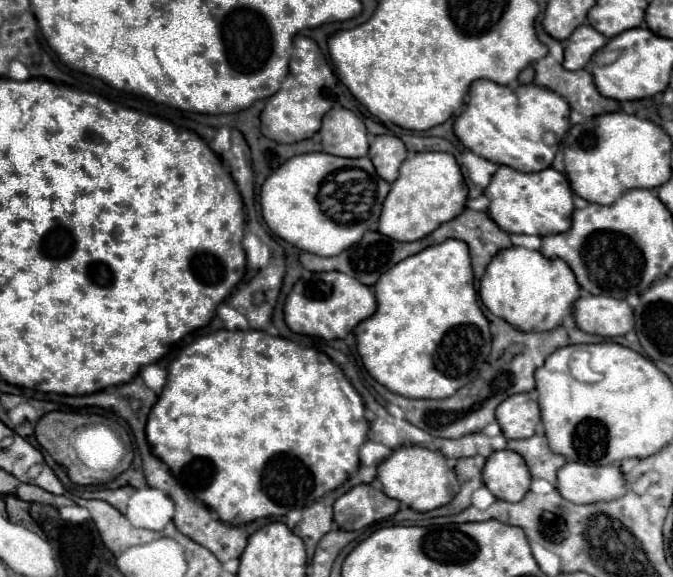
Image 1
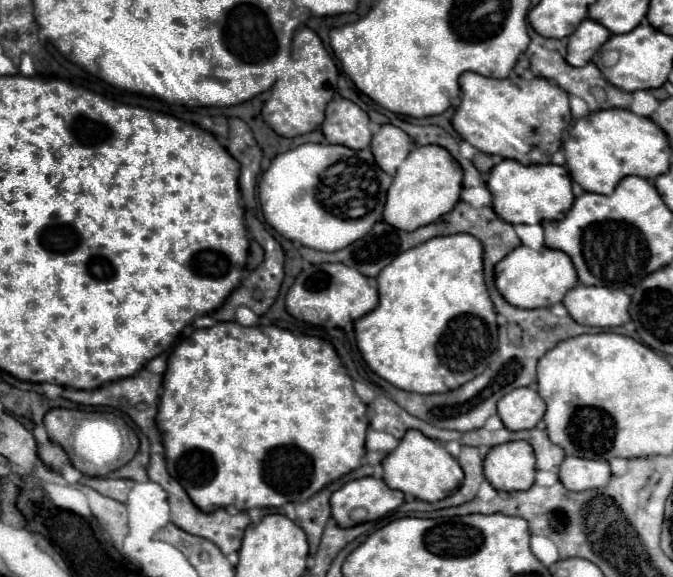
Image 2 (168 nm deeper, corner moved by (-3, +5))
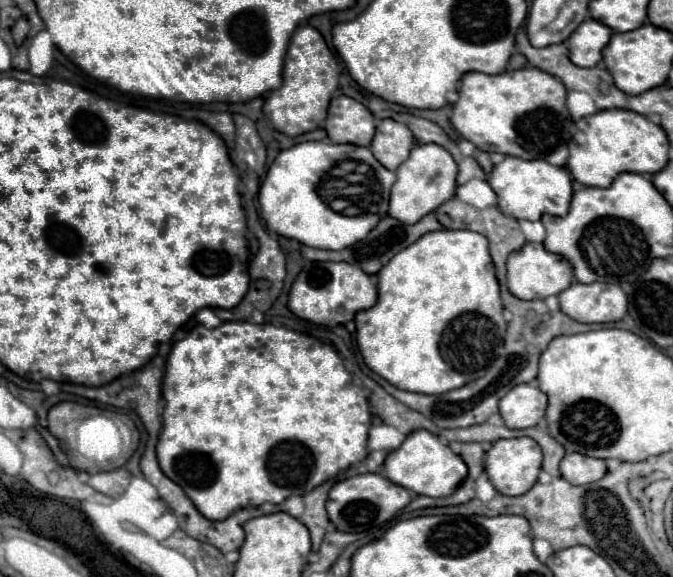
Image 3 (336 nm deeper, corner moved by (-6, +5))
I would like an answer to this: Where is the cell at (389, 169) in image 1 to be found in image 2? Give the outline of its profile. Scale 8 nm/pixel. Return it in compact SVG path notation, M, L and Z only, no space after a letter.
M392 124L380 126L380 130L372 138L372 154L378 166L390 176L396 174L400 162L406 158L410 148L412 148L410 136Z

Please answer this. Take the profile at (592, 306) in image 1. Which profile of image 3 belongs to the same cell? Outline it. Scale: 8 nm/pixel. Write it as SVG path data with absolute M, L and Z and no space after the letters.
M575 282L559 294L561 312L577 322L617 322L627 314L627 296L619 284Z

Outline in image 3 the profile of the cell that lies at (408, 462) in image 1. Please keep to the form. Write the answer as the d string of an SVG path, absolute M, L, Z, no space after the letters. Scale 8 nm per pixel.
M429 430L411 432L397 450L387 454L383 470L391 482L415 494L433 496L433 498L449 496L467 478L465 462L445 442L441 442L439 436L431 434Z

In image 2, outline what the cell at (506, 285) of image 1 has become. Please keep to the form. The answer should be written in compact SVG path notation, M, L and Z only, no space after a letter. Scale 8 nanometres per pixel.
M518 246L506 258L502 258L502 262L498 262L498 266L494 268L494 280L504 300L524 310L550 308L554 304L560 304L562 298L566 296L566 290L578 284L576 270L568 254L562 254L562 250L550 250L550 248L532 250L528 246Z

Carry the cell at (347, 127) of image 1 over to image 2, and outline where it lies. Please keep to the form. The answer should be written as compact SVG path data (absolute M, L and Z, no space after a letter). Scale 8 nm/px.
M334 98L326 106L326 120L322 132L328 144L350 146L352 150L362 150L370 146L370 118L354 102L346 98Z

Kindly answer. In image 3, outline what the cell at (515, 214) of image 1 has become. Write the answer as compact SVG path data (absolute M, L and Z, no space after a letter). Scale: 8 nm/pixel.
M505 156L501 164L493 166L489 176L489 186L495 190L499 198L501 212L517 220L541 220L543 214L551 214L551 216L567 214L573 196L569 170L551 166L544 158L524 160Z

